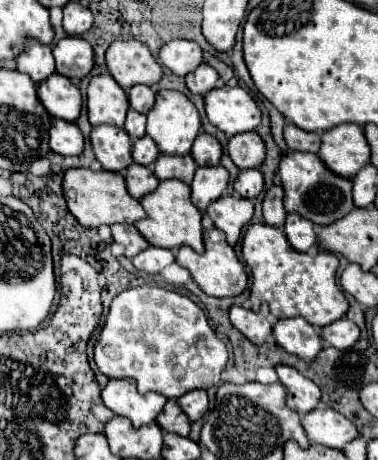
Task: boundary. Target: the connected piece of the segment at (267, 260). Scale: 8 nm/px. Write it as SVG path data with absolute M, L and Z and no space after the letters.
M251 224L243 236L243 258L251 270L251 310L257 312L261 302L269 304L275 318L301 316L309 324L323 328L347 314L349 302L337 286L339 258L331 252L309 256L289 246L285 234L269 224Z

